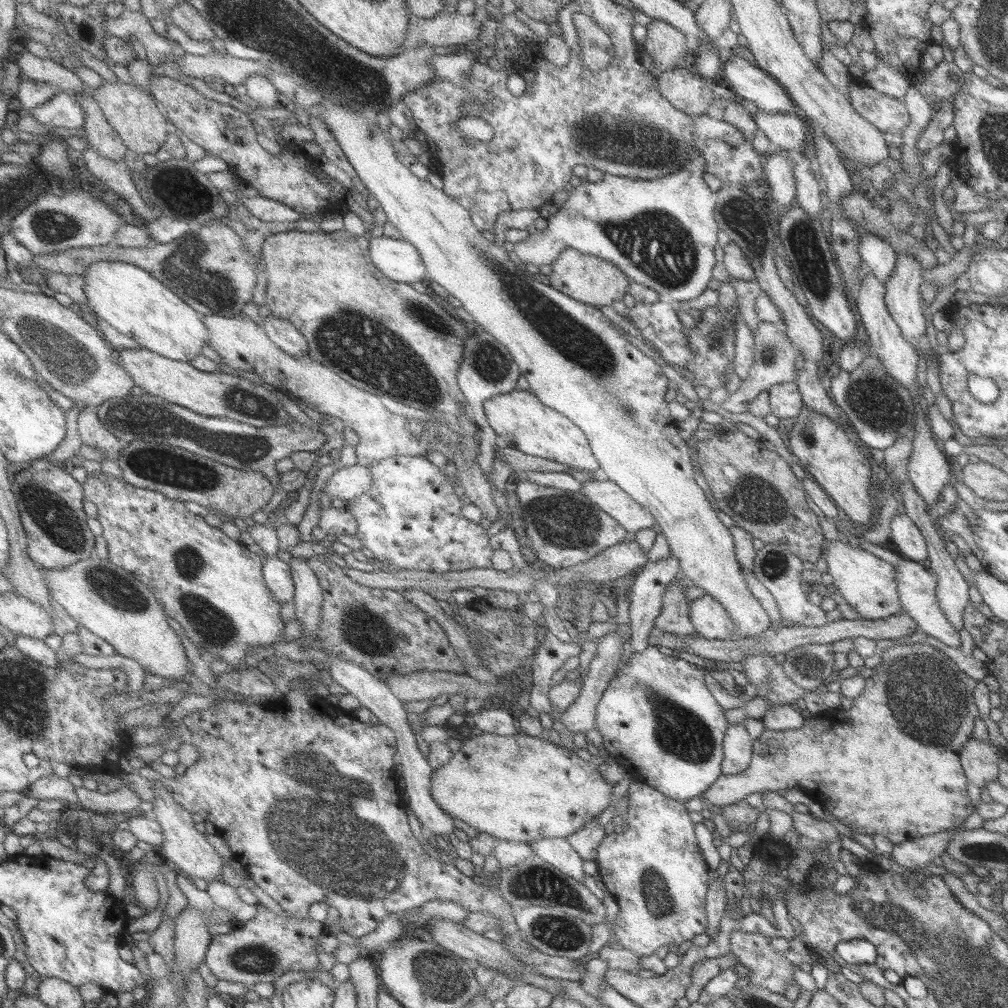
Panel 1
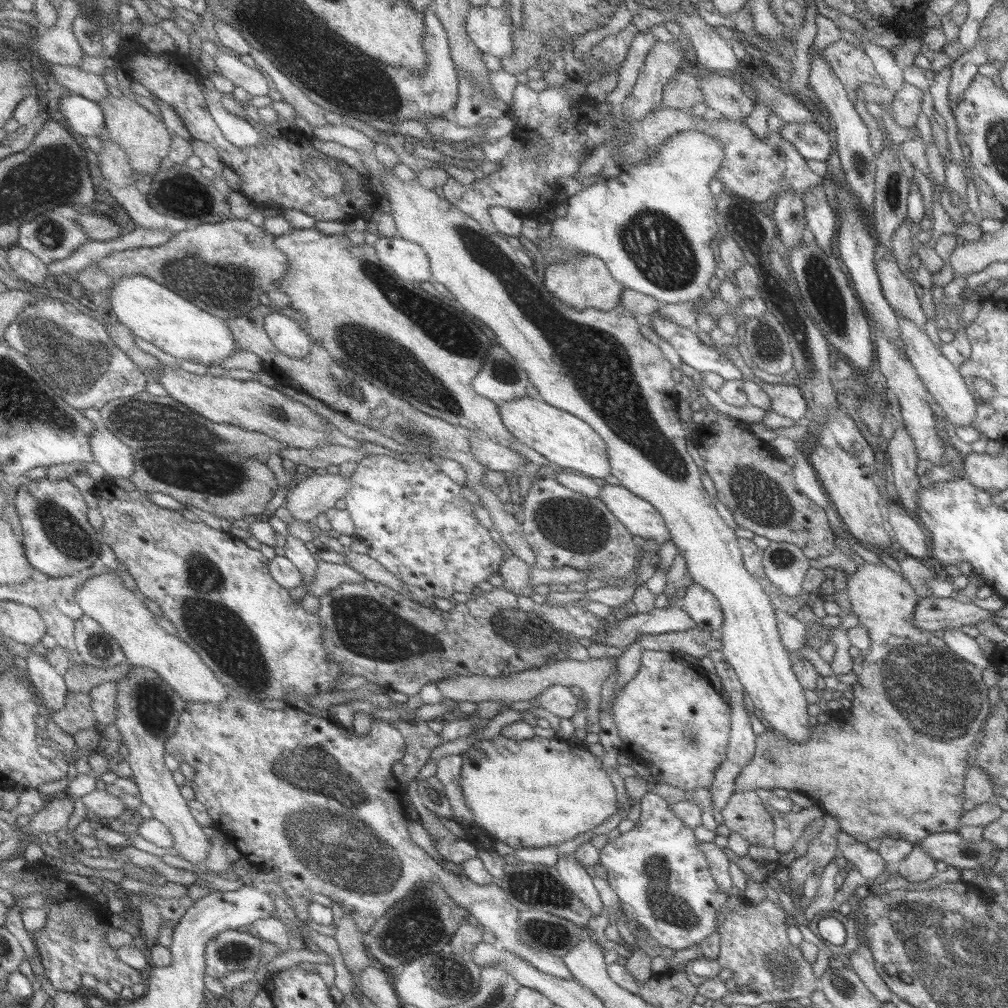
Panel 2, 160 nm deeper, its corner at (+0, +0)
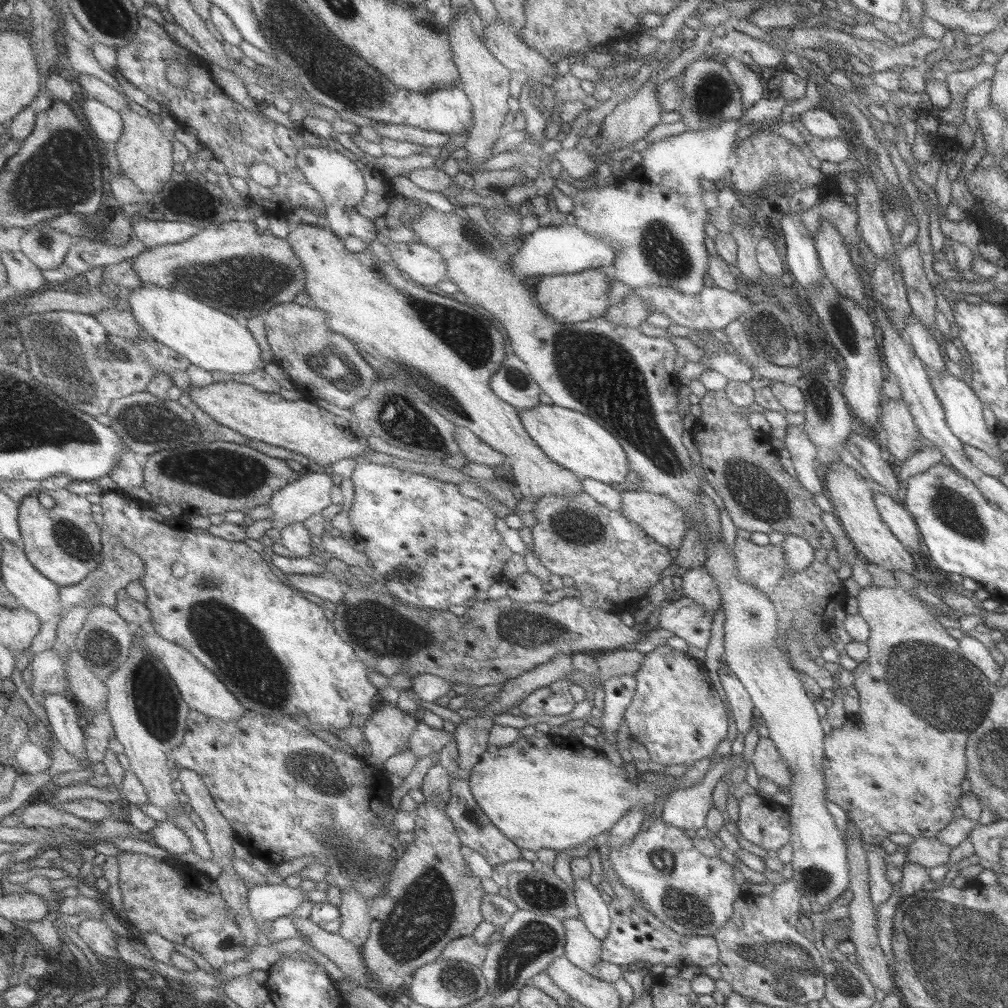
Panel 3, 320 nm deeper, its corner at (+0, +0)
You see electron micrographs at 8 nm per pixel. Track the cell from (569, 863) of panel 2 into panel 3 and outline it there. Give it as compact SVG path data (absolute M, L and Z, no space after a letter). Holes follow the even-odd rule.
M574 878L574 880L578 919L595 938L603 940L610 927L607 905L599 897L600 892L589 883L588 879Z

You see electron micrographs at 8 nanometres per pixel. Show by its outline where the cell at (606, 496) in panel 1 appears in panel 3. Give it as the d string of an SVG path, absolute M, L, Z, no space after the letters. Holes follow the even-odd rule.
M642 491L619 493L622 514L639 526L651 541L667 549L677 549L686 534L683 512L667 498Z

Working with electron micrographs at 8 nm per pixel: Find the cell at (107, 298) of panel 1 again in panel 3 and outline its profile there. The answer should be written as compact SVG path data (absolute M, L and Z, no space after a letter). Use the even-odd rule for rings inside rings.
M151 283L126 292L126 298L130 304L129 310L149 337L176 350L203 370L236 376L253 374L266 368L263 350L244 321L199 302L182 291L167 290Z

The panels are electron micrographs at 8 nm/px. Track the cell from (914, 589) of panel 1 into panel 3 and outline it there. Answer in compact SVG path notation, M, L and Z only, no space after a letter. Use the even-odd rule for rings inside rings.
M966 635L957 642L959 652L967 662L971 662L992 686L999 680L1000 666L989 655L989 649L979 643L972 636Z

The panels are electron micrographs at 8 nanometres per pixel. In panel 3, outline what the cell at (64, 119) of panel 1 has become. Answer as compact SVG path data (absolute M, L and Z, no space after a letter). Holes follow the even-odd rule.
M81 99L81 114L87 119L91 132L105 144L117 144L122 137L124 120L122 114L98 99Z

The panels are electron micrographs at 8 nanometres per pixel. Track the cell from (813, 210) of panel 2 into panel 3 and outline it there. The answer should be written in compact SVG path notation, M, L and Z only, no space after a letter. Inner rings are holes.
M823 220L820 221L820 227L813 236L813 240L824 277L837 288L839 295L843 295L845 299L857 303L863 310L866 310L863 282L838 232Z

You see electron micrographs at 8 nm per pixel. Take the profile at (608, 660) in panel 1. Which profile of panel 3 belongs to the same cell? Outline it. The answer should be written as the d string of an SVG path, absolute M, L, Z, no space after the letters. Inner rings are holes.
M683 596L661 607L657 629L667 630L681 638L688 646L705 649L710 637L713 616L707 616L703 607Z

